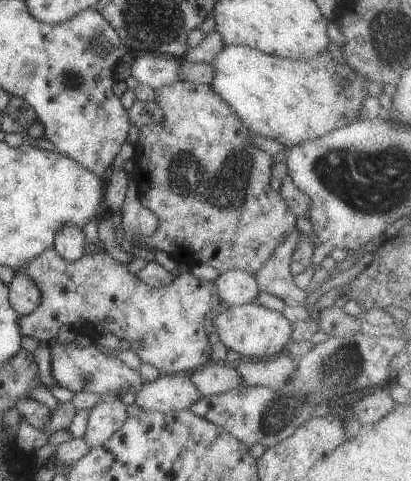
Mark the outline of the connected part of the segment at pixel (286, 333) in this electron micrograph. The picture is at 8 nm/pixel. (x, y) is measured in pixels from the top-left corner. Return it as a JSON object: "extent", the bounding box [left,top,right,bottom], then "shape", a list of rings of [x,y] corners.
{"extent":[208,301,293,360],"shape":[[[258,301],[229,306],[221,314],[212,316],[208,326],[212,326],[228,351],[234,350],[247,360],[264,359],[282,352],[286,344],[291,342],[293,331],[293,324],[282,312],[261,306]]]}

